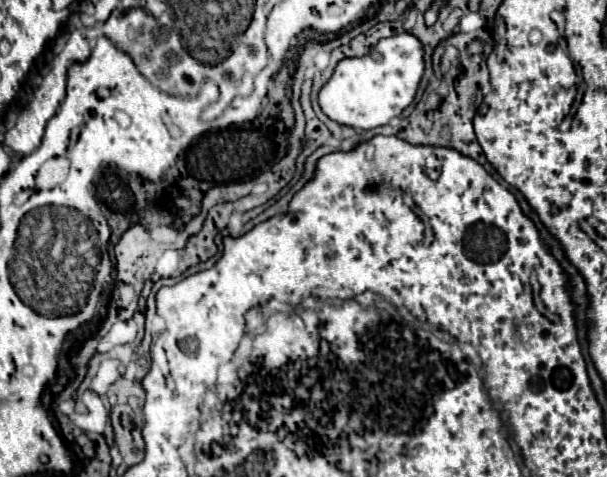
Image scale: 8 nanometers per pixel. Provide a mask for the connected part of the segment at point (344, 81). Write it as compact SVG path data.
M413 36L383 38L373 54L361 58L343 58L337 62L331 78L319 90L321 110L337 124L357 130L373 130L397 118L415 98L419 80L423 76L423 50L421 42Z

